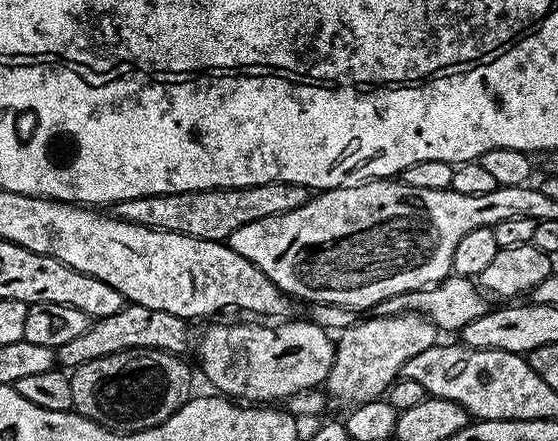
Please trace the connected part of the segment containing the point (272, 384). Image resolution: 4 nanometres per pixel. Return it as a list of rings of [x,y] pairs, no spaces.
[[[310,319],[291,320],[209,326],[199,341],[199,365],[204,375],[220,394],[244,402],[286,399],[306,389],[320,388],[333,367],[335,341],[328,330]]]

